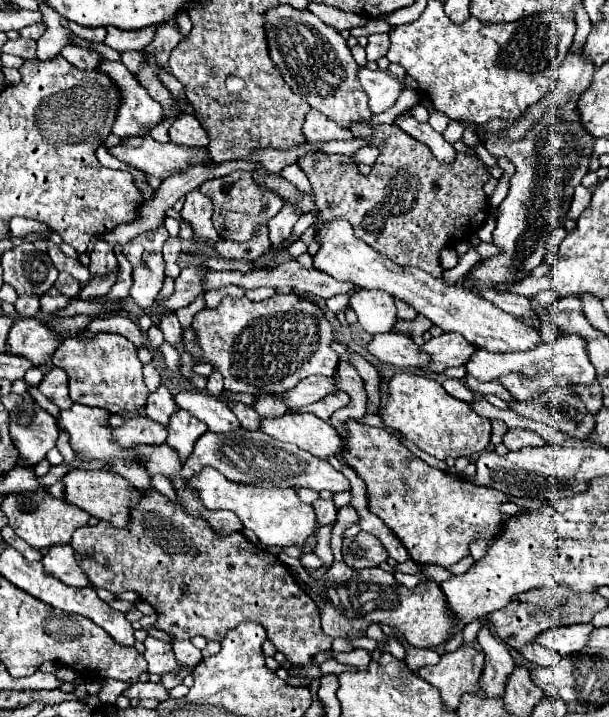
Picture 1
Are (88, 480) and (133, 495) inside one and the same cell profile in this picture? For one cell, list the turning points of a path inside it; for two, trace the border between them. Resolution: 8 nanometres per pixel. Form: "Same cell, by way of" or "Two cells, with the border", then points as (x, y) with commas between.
Same cell, by way of (86, 489)

